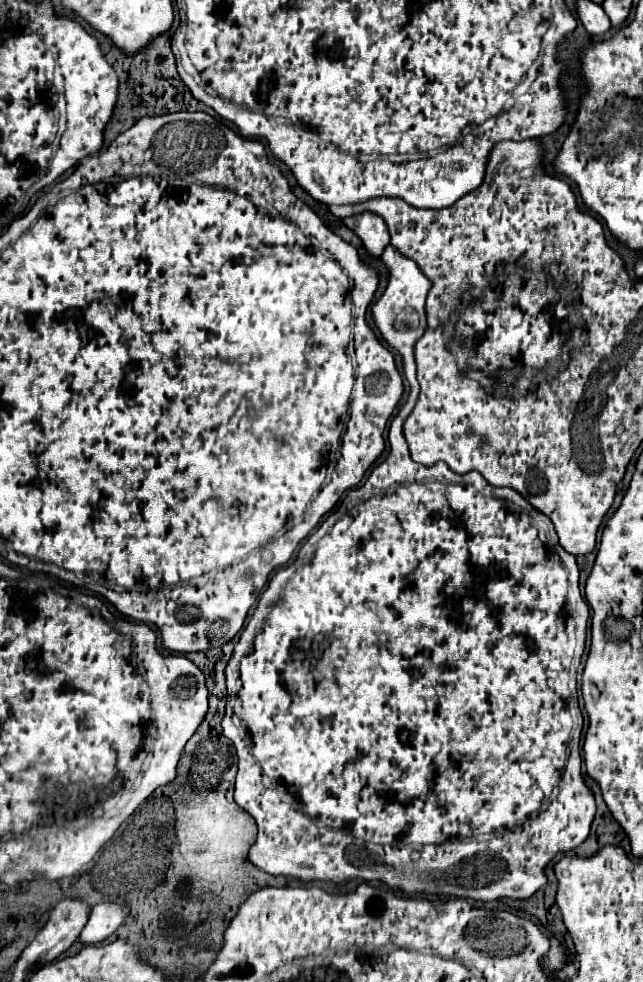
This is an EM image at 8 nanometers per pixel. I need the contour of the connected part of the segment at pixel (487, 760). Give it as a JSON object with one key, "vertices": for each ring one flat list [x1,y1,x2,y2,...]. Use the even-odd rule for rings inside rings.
{"vertices":[[385,246,381,260,385,262,385,266,391,272,387,290,383,292,383,296,377,300,377,304,373,306,373,320,377,330,381,332,381,336,401,352,403,356,403,372,405,378,409,382,409,398,407,402,401,406,401,410,397,412,397,416,391,422,389,428,389,446,391,452,385,458,385,462,381,462,377,468,373,468,373,472,369,474,367,482,359,488,359,490,351,490,347,494,347,498,341,502,341,506,329,514,329,518,319,526,319,530,307,538,307,542,301,546,295,562,291,562,287,568,281,568,273,580,269,582,267,590,263,592,259,606,255,608,255,614,251,616,249,624,245,626,245,630,239,636,239,642,235,646,235,652,227,664,227,710,223,716,223,734,235,744,237,750,237,758,239,758,239,770,237,770,237,782,235,782,235,802,245,808,257,822,259,828,259,836,255,840,255,844,249,850,249,860,261,868,267,874,273,876,291,876,297,880,333,880,333,882,343,882,349,878,363,878,367,882,371,880,381,880,391,888,401,888,405,892,427,892,427,894,447,894,447,896,457,896,457,898,473,898,473,900,497,900,497,898,529,898,533,896,539,888,543,888,547,884,547,876,545,876,545,868,551,862,551,858,559,852,569,852,573,848,577,848,579,844,583,844,589,836,591,830,591,822,595,816,595,800,591,790,585,786,583,778,581,778,581,756,579,756,580,739,583,729,583,717,578,705,578,692,577,692,577,671,581,662,581,654,585,650,585,628,587,628,587,620,589,620,589,606,583,600,581,592,579,592,579,568,575,562,575,556,571,556,569,552,565,552,559,542,557,542,557,534,553,530,553,522,547,520,547,516,539,510,535,510,529,502,527,502,527,510,513,506,511,512,511,502,501,500,495,496,495,488,491,484,485,482,485,478,479,472,469,472,469,474,455,474,453,470,449,470,449,466,445,466,445,462,437,462,433,466,421,466,417,462,411,460,405,436,403,436,403,422,405,418,411,414,417,396,419,396,420,386,415,376,415,354,413,354,413,346,417,342,417,338,421,338,421,334,425,334,425,298,427,292,431,288,429,278,425,278,425,274,421,274,419,266,405,258,403,254,397,254,397,250,393,250,393,246],[569,766,569,783,566,787,561,788,561,774,565,772,565,768]]}

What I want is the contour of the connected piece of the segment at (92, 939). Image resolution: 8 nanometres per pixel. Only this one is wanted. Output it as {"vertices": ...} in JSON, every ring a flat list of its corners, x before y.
{"vertices":[[113,902,97,904,93,906,91,916,77,940,81,944,99,944,121,926,125,916,127,916,127,906,123,904,113,904]]}

